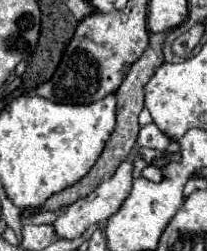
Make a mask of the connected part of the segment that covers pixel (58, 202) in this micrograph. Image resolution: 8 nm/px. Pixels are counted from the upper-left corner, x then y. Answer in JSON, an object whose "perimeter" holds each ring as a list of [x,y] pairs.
{"perimeter":[[[151,34],[147,50],[145,50],[143,56],[131,66],[131,70],[129,70],[129,74],[125,76],[123,84],[121,84],[119,90],[115,92],[115,96],[117,96],[117,126],[115,126],[115,130],[113,130],[109,142],[105,144],[103,154],[101,154],[99,160],[95,162],[95,166],[93,166],[93,168],[91,168],[91,170],[89,170],[89,172],[87,172],[75,186],[69,186],[69,188],[65,188],[65,190],[53,194],[43,206],[39,206],[39,208],[35,208],[35,210],[31,210],[31,208],[23,210],[23,212],[21,212],[21,218],[29,218],[29,216],[33,216],[33,214],[37,214],[37,212],[47,212],[47,210],[57,212],[57,210],[61,210],[61,208],[73,204],[75,200],[85,198],[85,196],[91,194],[103,180],[111,178],[113,172],[119,168],[119,164],[121,164],[123,160],[127,160],[129,152],[133,150],[133,146],[135,146],[135,142],[137,142],[137,134],[139,134],[137,116],[139,116],[139,112],[143,110],[143,88],[145,88],[145,84],[151,80],[151,76],[155,74],[155,70],[163,64],[163,52],[161,52],[163,42],[165,42],[165,34]]]}

